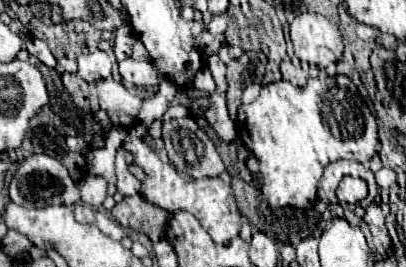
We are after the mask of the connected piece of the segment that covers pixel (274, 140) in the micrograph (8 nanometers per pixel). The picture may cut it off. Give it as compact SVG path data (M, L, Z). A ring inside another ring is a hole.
M312 78L304 88L296 88L280 80L262 86L260 96L252 104L238 108L238 136L260 162L260 190L268 198L268 204L272 208L310 208L316 202L316 186L318 197L330 198L331 204L337 204L339 199L336 188L345 176L361 177L366 181L368 195L360 202L361 207L366 209L378 199L376 196L379 196L379 191L374 173L362 165L368 164L368 160L376 154L378 146L378 126L374 114L370 112L366 102L360 100L360 94L346 92L346 108L342 110L340 120L350 120L350 130L344 130L344 134L334 136L322 114L324 94L326 90L316 78ZM340 158L348 158L354 162Z

